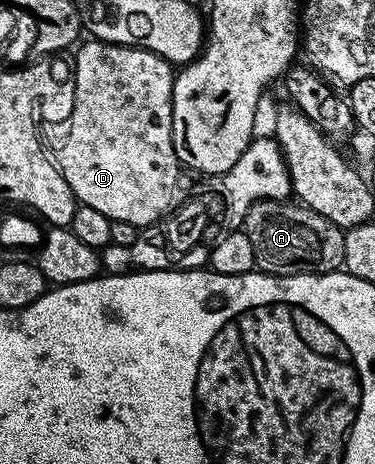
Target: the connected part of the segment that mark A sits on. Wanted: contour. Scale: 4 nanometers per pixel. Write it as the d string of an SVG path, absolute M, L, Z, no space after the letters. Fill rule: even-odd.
M291 200L255 202L247 209L241 230L249 236L249 244L253 244L255 270L261 274L271 274L275 278L328 274L340 269L345 260L345 232L342 228L308 206Z

